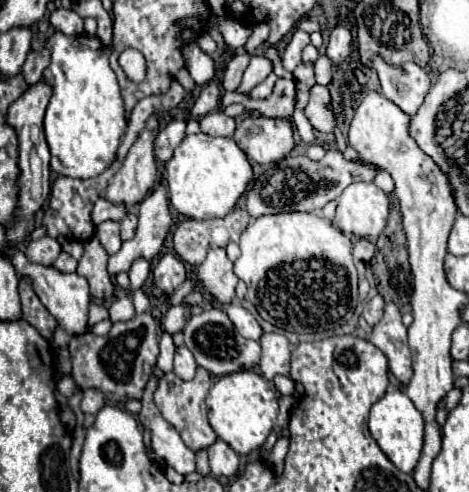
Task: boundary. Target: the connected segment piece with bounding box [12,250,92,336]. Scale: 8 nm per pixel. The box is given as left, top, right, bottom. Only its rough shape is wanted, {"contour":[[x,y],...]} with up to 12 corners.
{"contour":[[16,250],[18,276],[30,276],[48,312],[70,336],[88,326],[90,288],[80,274],[28,262]]}

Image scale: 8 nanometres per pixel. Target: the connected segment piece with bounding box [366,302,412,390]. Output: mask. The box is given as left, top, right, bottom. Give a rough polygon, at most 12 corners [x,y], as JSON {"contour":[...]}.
{"contour":[[394,302],[366,338],[386,354],[406,390],[412,376],[406,326]]}

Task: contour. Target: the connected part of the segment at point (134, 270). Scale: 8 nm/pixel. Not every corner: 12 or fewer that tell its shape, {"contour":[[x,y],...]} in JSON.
{"contour":[[134,260],[128,276],[130,288],[138,290],[150,274],[150,262]]}

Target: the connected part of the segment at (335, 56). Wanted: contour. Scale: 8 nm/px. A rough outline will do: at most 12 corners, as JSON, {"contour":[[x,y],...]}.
{"contour":[[338,24],[330,32],[326,56],[340,66],[350,54],[350,30]]}

